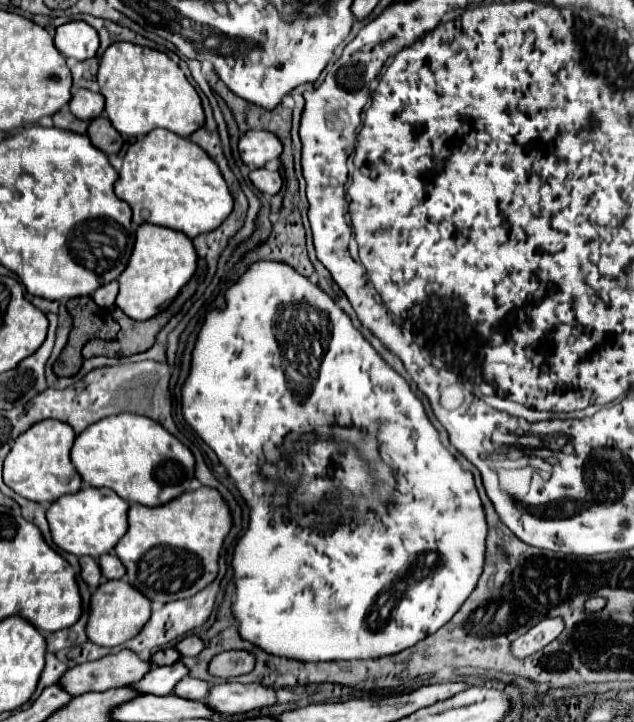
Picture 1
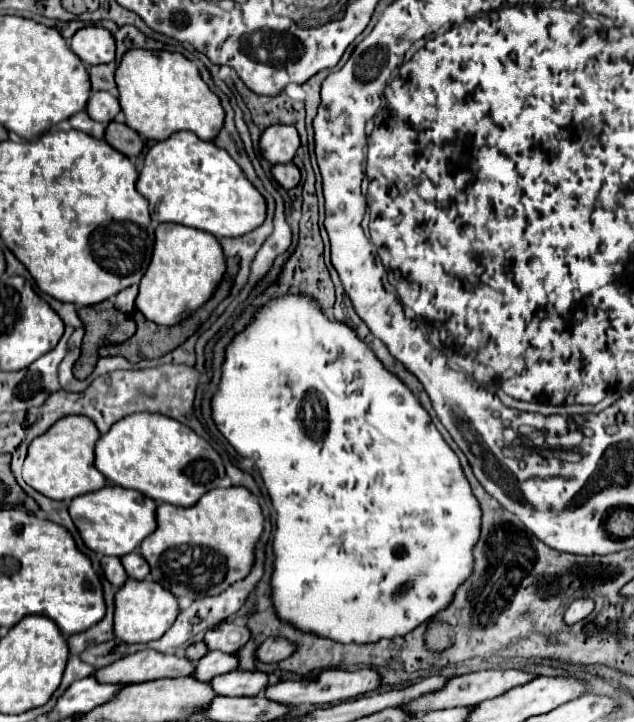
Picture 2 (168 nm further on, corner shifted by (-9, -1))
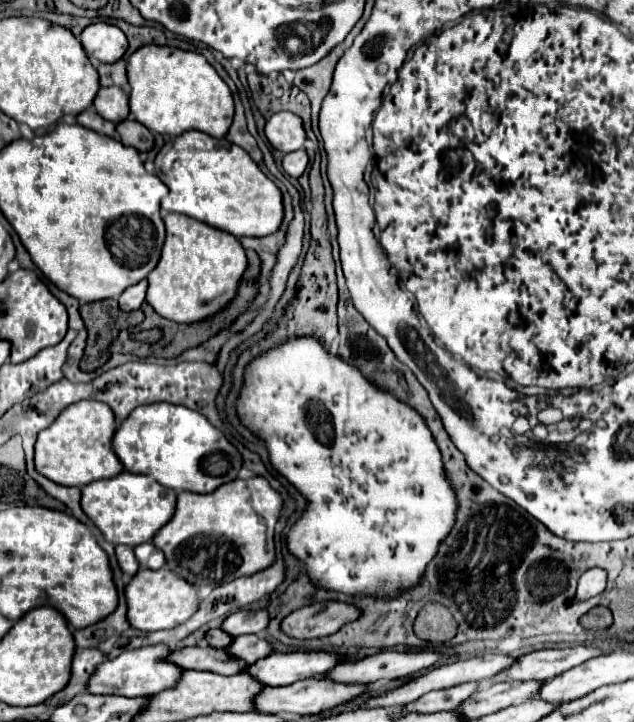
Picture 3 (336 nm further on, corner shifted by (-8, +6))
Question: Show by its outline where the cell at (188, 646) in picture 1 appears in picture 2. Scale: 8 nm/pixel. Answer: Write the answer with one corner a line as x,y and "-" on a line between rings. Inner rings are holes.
221,622
219,626
211,628
205,634
205,642
209,650
221,650
221,652
237,652
247,644
251,638
251,630
245,622

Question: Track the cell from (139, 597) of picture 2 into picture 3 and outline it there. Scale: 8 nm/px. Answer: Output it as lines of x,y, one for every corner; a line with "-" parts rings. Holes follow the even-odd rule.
140,569
130,583
126,585
126,605
128,605
128,623
130,627
138,629
138,631
160,631
160,629
172,629
176,625
180,625
182,621
186,621
188,617
192,617
192,613
196,611
198,605
198,597
196,597
196,589
186,583
182,577
178,577
176,573
168,571
168,569

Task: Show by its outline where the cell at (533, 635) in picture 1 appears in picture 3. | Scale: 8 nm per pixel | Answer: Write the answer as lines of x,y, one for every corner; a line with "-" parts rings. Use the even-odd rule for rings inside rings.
588,569
578,581
576,599
588,601
588,599
600,595
604,591
604,587
606,587
606,573
602,569

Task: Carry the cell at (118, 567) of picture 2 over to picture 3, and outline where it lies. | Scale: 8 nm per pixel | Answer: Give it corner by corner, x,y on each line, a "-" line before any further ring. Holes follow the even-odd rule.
126,545
116,547
116,559
118,559
118,567
122,569
122,573
134,575
138,571
138,561
134,557
134,551
128,549

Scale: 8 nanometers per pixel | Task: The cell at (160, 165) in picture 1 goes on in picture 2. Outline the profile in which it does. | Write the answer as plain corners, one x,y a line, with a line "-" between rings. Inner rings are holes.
177,132
171,138
157,142
145,158
145,166
139,174
137,190
147,196
151,202
151,218
155,224
161,222
175,222
183,226
193,226
213,234
215,238
237,238
243,234
253,232
265,222
267,204
261,192
249,182
241,166
225,152
217,148
213,142
205,142
193,132

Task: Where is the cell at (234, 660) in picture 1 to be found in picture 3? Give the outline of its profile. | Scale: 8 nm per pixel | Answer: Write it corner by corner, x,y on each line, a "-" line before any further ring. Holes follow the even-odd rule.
316,603
290,613
280,629
284,635
294,639
316,639
336,633
348,617
356,617
358,609
346,603

